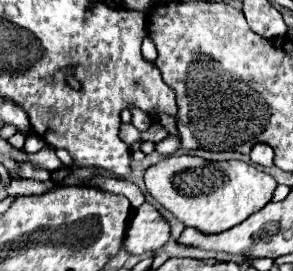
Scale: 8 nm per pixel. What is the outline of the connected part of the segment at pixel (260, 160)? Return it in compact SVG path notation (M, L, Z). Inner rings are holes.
M256 144L250 152L250 160L260 166L274 166L274 152L268 144Z

